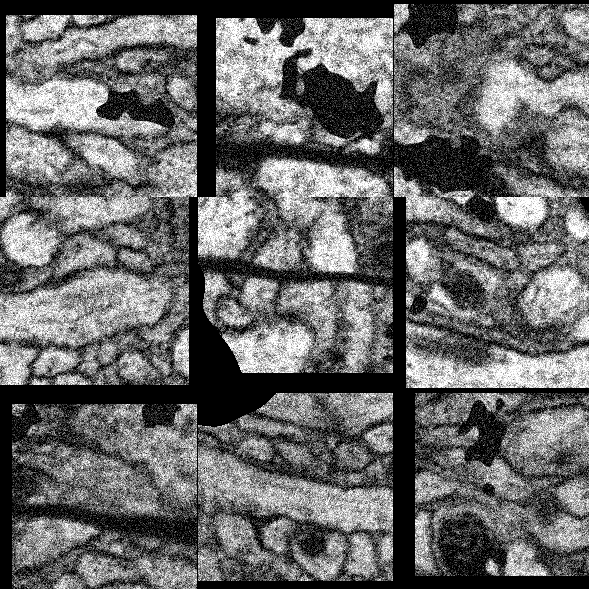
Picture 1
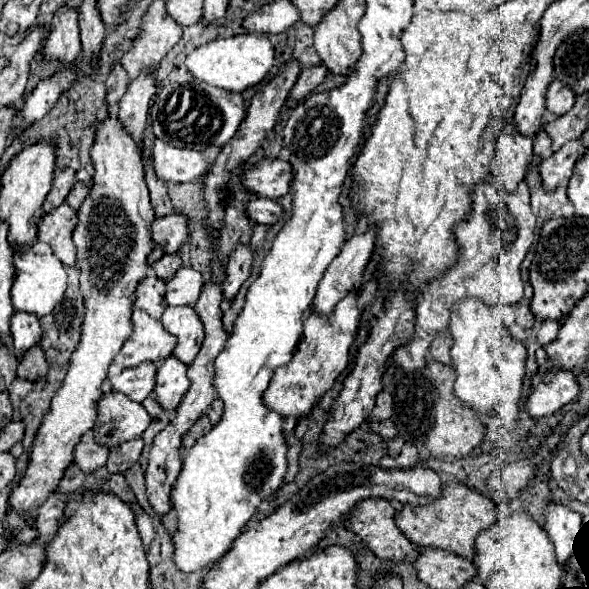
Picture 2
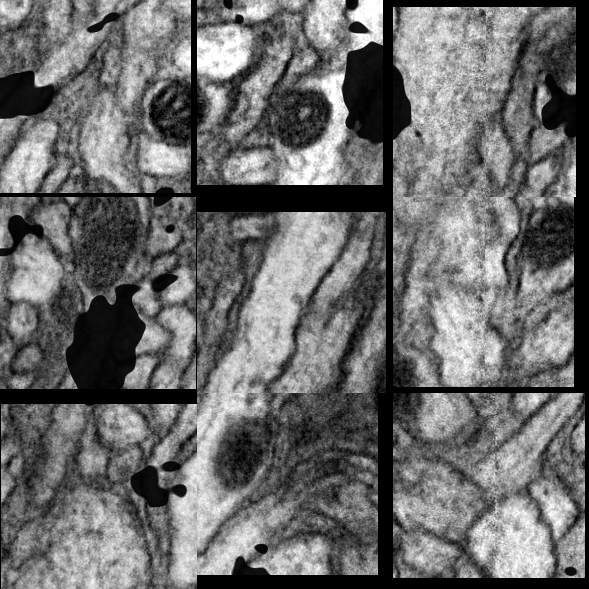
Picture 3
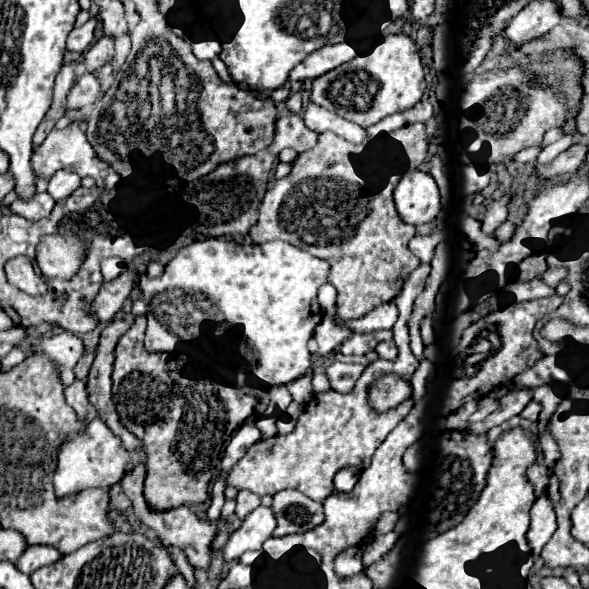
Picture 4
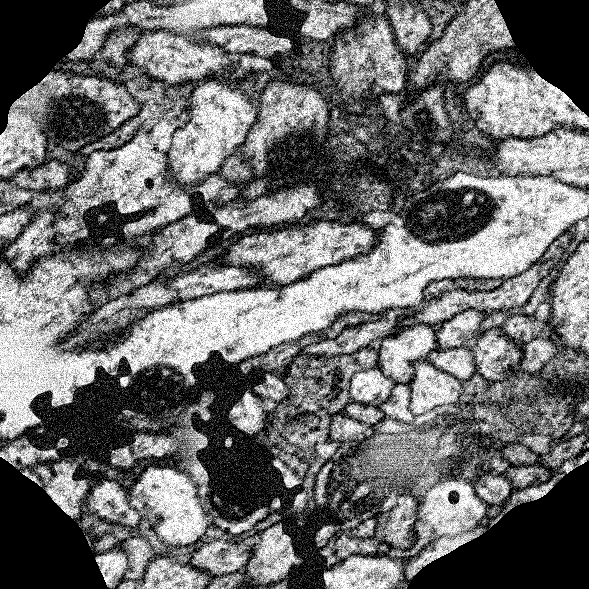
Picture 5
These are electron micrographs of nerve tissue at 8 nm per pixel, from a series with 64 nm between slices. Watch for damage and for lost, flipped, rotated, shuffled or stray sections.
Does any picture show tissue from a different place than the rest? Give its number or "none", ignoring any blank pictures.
4

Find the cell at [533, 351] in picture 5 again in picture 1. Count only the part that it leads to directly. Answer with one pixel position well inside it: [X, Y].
[273, 534]

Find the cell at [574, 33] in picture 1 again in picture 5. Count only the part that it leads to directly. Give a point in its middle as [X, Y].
[454, 331]

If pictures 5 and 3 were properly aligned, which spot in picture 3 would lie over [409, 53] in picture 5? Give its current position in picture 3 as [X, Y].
[399, 527]

